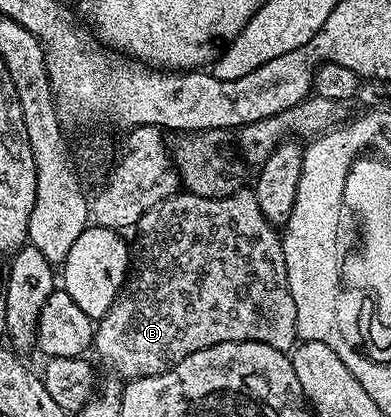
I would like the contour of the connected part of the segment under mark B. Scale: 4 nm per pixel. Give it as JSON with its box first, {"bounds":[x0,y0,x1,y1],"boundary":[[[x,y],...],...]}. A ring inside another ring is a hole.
{"bounds":[93,187,297,381],"boundary":[[[244,187],[228,197],[202,197],[186,191],[180,191],[174,197],[157,203],[145,215],[141,215],[135,233],[135,245],[131,249],[131,263],[127,270],[127,280],[124,281],[119,298],[109,307],[103,317],[98,318],[95,326],[95,340],[93,353],[96,353],[105,364],[111,368],[110,372],[120,379],[136,381],[142,377],[161,375],[169,371],[181,359],[193,355],[193,351],[201,351],[205,347],[213,347],[217,343],[230,341],[256,341],[265,343],[274,349],[290,350],[297,341],[297,307],[293,303],[293,295],[289,291],[287,282],[287,268],[283,254],[283,238],[280,230],[261,215],[261,207],[257,207],[257,199],[250,188]]]}

